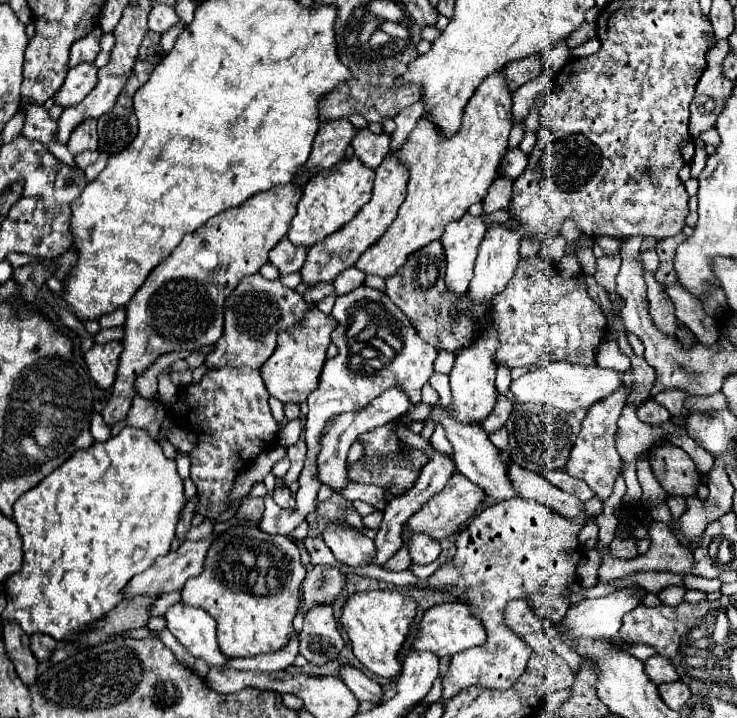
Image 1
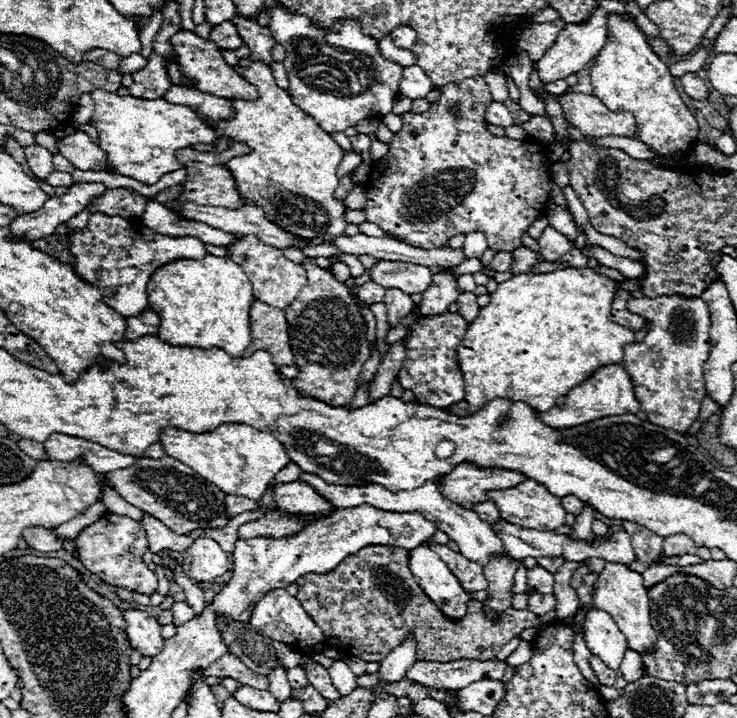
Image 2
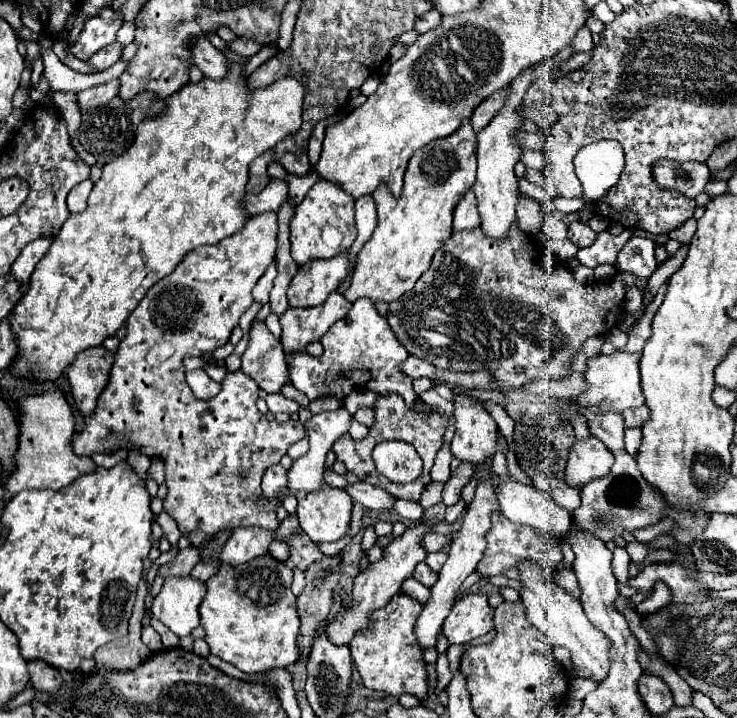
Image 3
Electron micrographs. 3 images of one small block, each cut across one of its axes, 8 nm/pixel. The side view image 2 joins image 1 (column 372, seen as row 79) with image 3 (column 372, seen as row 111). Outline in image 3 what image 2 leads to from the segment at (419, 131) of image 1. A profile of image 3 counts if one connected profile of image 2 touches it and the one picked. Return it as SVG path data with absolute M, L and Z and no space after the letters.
M466 118L452 136L428 144L424 150L418 150L418 156L410 158L400 198L394 198L384 182L376 188L372 196L376 200L378 226L358 254L356 272L350 288L344 292L348 302L362 296L372 302L392 302L414 288L422 272L428 270L434 252L452 234L450 220L454 206L476 182L476 148L478 138L470 118Z

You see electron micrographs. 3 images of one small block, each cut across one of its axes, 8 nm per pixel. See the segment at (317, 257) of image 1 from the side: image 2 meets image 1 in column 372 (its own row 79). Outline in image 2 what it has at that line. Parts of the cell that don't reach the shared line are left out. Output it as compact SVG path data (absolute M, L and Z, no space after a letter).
M178 32L170 38L172 44L172 54L176 56L176 62L180 66L180 72L184 78L194 80L196 82L196 90L204 92L204 94L214 94L220 98L238 98L238 100L252 100L256 98L256 88L252 84L248 84L242 76L238 76L230 64L224 62L220 48L214 46L210 40L204 40L200 36L196 36L194 32Z

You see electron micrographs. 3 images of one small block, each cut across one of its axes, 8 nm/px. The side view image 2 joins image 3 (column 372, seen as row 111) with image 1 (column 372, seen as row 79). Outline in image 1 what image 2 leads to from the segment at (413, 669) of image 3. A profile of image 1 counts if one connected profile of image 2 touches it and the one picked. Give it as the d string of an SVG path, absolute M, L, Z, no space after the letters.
M368 590L354 592L342 606L340 624L352 642L356 658L376 676L394 678L400 670L396 654L406 640L410 622L416 614L416 602L396 590Z

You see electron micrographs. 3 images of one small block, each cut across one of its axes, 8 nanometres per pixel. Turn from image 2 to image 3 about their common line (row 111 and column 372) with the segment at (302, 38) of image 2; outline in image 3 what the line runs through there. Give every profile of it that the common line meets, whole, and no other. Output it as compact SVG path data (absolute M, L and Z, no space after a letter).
M358 298L352 304L348 318L334 322L324 334L322 344L324 354L318 358L310 354L294 354L290 358L290 380L310 400L324 396L344 400L352 390L366 388L376 394L400 394L414 414L422 414L418 410L418 394L412 388L412 378L408 378L400 368L410 354L398 342L396 334L388 326L388 320L376 310L372 302L368 302L368 298Z

